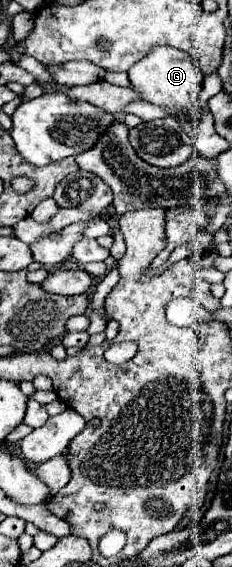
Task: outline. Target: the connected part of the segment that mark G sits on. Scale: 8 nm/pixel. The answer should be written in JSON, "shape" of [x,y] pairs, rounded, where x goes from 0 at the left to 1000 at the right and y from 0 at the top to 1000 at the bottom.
{"shape":[[[668,81],[625,102],[556,120],[556,145],[591,162],[608,162],[608,173],[651,183],[720,187],[737,198],[815,194],[841,208],[866,201],[849,169],[875,155],[875,134],[849,123],[849,109],[832,109],[789,88],[763,88],[746,81]]]}

